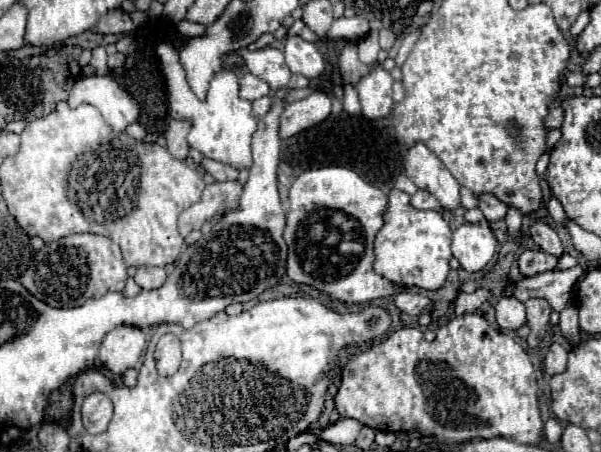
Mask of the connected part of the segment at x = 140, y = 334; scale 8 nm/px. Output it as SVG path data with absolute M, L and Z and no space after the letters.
M121 324L105 334L99 358L113 374L123 374L127 368L137 366L145 346L147 332L143 328Z

